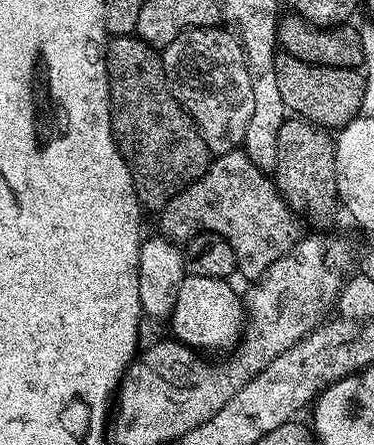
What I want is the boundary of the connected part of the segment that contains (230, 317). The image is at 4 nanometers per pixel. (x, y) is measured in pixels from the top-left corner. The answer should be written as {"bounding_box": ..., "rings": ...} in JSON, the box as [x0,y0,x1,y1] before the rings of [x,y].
{"bounding_box":[171,275,247,350],"rings":[[[186,275],[185,281],[179,286],[171,317],[174,332],[172,335],[180,343],[194,350],[229,347],[232,349],[240,341],[247,313],[243,307],[242,297],[237,297],[236,290],[229,283],[228,279],[212,280]]]}

